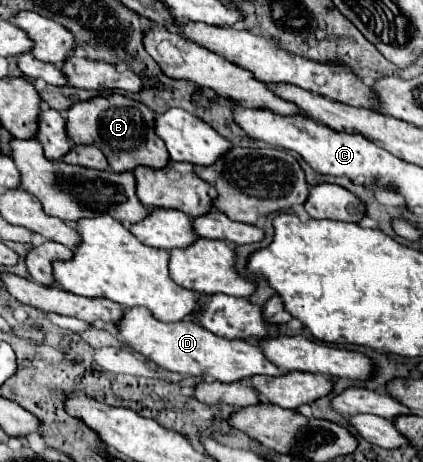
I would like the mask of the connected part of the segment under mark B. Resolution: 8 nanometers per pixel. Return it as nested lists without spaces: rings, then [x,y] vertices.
[[[122,94],[98,96],[88,102],[74,104],[68,112],[68,138],[72,144],[94,144],[106,156],[112,172],[132,172],[138,166],[164,168],[170,162],[164,142],[156,134],[156,114],[142,102],[130,100]]]

